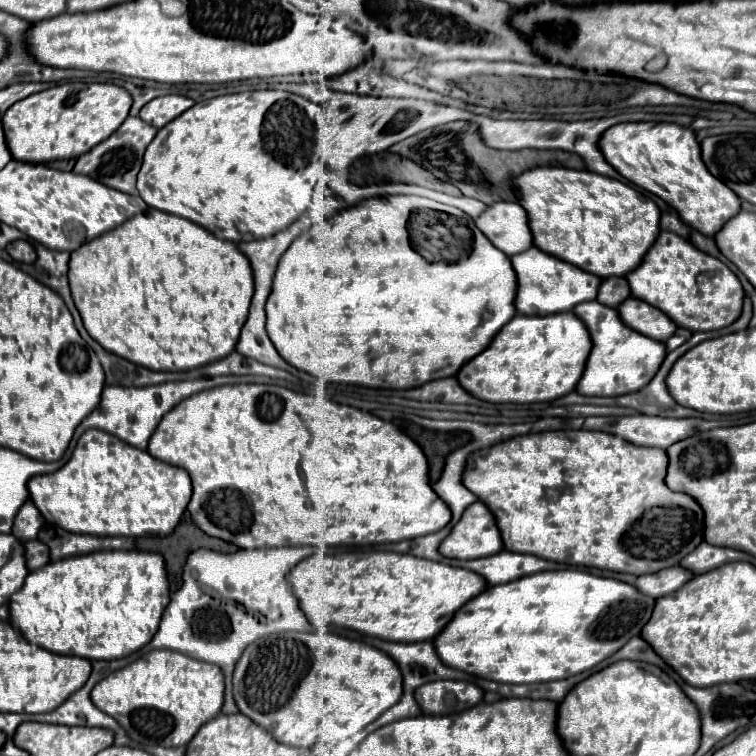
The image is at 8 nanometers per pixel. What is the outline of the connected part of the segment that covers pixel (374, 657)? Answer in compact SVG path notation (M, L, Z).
M281 632L255 640L239 658L233 674L233 696L239 710L287 746L311 748L319 740L339 742L361 732L387 708L399 702L403 676L393 658L381 650L333 632Z

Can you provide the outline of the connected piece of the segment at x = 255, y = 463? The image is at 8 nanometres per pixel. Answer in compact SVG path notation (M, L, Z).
M233 384L219 386L215 390L203 390L203 394L193 394L187 402L181 402L163 422L159 422L159 430L151 436L149 454L167 464L179 466L189 472L193 480L193 496L187 506L195 524L209 536L227 540L241 548L271 548L271 546L371 546L371 544L389 544L411 540L417 536L439 532L451 520L449 506L437 496L437 492L429 484L429 466L427 458L417 442L413 442L407 434L393 422L381 420L365 410L337 404L329 398L319 398L313 394L297 394L293 390L269 384Z

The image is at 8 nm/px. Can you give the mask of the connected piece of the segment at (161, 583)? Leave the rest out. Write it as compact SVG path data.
M101 550L85 556L71 556L49 562L43 570L29 572L23 590L11 598L11 624L33 644L55 652L89 660L117 660L131 656L151 642L159 630L161 616L171 602L165 560L157 552Z

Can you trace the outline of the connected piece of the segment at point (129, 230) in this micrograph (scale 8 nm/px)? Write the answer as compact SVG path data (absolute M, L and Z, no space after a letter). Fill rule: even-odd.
M155 208L71 252L69 284L83 326L93 340L129 362L161 372L199 368L231 354L255 292L251 264L233 242L219 240L191 220Z

